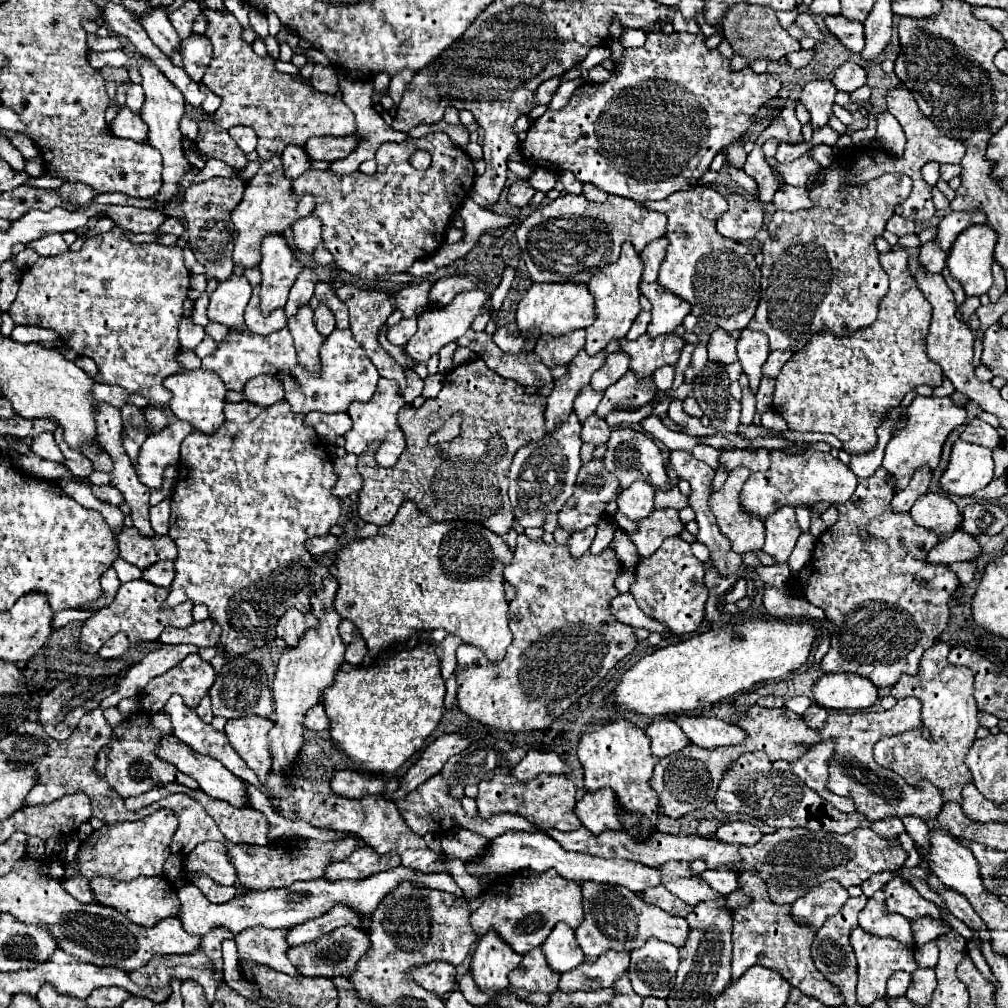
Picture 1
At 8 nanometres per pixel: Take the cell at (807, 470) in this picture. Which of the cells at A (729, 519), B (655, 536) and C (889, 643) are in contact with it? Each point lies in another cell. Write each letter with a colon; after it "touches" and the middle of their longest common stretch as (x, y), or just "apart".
A: touches (742, 504)
B: apart
C: touches (850, 496)

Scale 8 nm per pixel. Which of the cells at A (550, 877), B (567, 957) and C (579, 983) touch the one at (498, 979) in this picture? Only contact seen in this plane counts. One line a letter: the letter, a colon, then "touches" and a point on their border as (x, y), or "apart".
A: touches (502, 939)
B: apart
C: apart

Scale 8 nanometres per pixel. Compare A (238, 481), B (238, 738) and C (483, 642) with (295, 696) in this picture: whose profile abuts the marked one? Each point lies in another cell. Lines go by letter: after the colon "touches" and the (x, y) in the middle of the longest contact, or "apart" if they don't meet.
A: touches (316, 590)
B: touches (269, 746)
C: touches (335, 595)

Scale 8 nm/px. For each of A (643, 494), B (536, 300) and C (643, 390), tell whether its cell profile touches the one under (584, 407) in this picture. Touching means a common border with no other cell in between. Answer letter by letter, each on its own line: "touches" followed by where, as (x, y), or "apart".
A: apart
B: apart
C: touches (600, 401)

